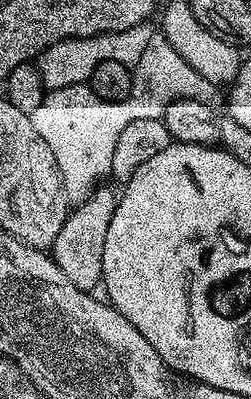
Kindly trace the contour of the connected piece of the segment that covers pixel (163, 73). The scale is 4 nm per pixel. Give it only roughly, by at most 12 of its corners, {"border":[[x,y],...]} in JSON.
{"border":[[163,34],[133,65],[126,100],[90,83],[48,91],[30,117],[68,201],[110,173],[129,122],[174,100],[215,110],[225,92]]}

